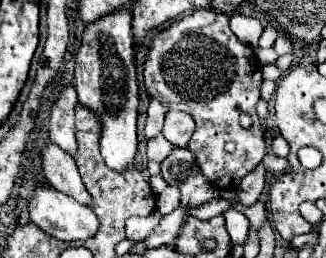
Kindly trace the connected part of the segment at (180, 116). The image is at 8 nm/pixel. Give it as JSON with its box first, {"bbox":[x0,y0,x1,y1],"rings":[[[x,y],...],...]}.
{"bbox":[162,111,195,147],"rings":[[[169,111],[162,128],[162,134],[169,143],[187,147],[191,135],[195,131],[195,121],[185,111]]]}

